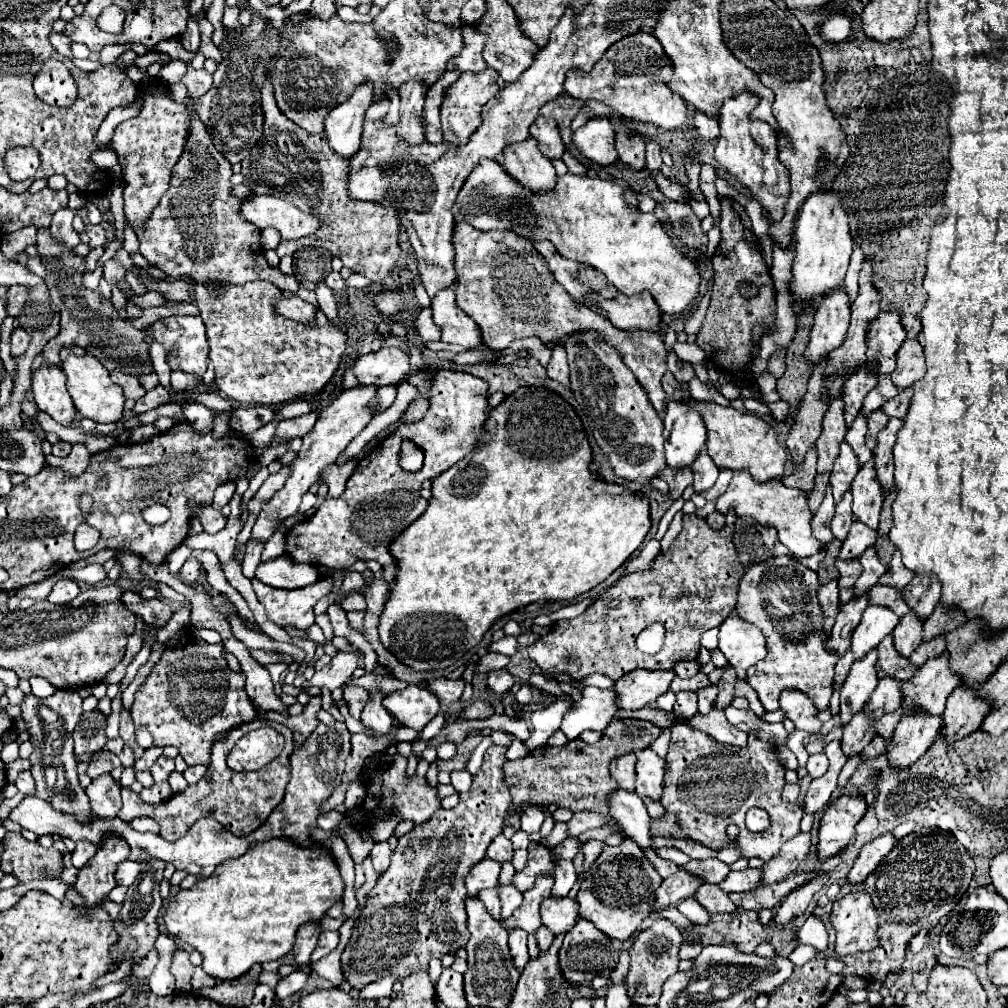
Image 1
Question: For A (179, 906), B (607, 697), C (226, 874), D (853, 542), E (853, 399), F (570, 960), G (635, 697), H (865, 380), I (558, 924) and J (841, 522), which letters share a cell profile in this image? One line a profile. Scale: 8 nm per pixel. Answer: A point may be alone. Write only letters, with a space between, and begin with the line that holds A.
A C
B
D
E H
F
G
I
J

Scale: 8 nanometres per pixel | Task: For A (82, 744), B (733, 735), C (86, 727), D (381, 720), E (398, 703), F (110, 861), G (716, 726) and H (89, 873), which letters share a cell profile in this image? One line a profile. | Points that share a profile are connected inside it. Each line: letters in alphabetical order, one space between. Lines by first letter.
A C
B G
D
E
F H

